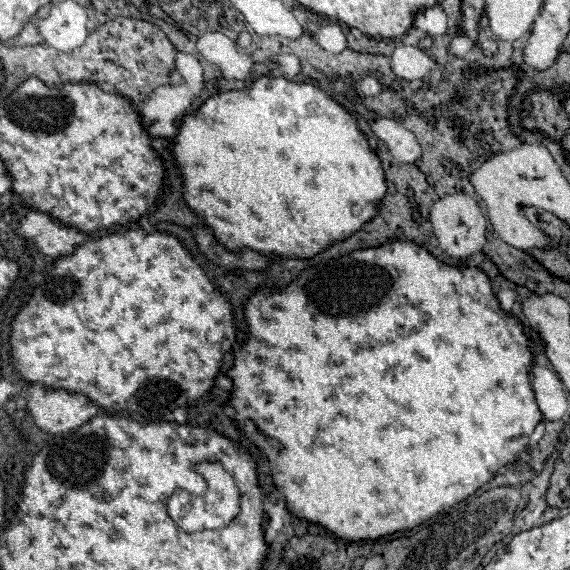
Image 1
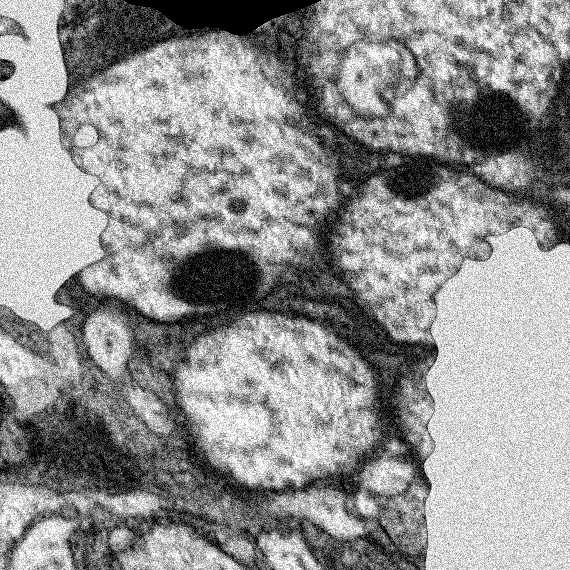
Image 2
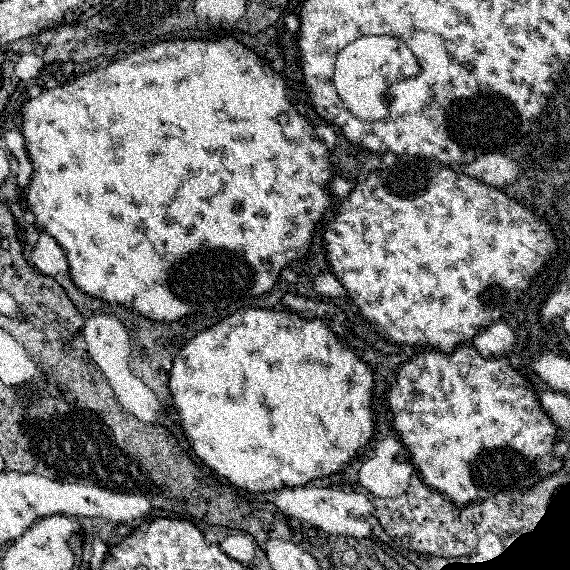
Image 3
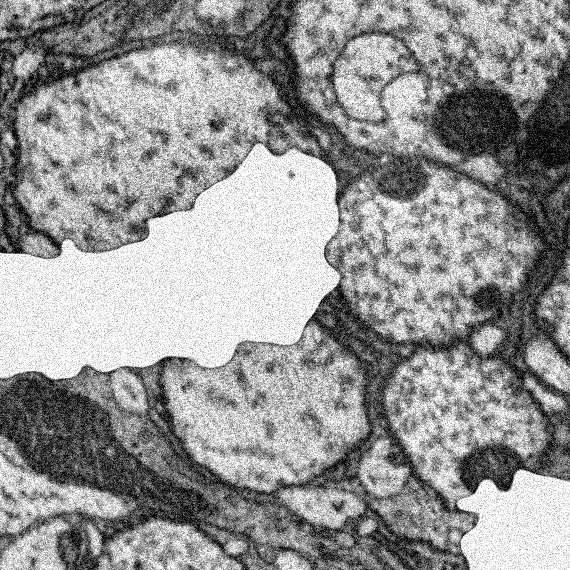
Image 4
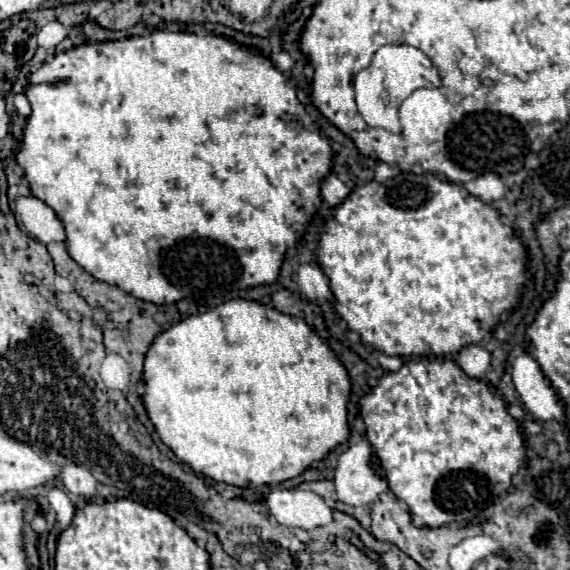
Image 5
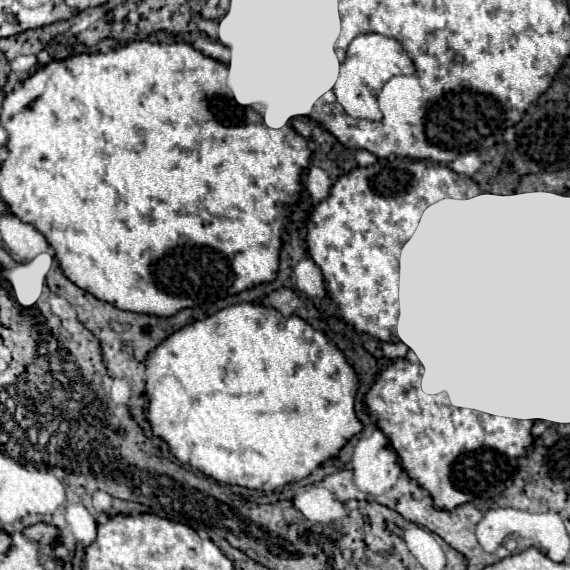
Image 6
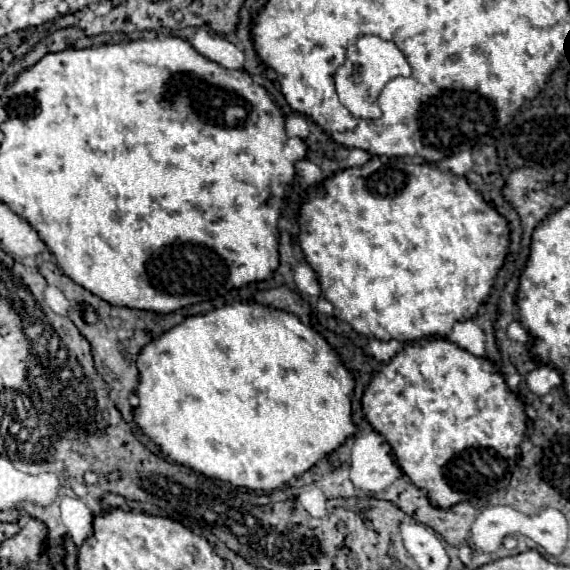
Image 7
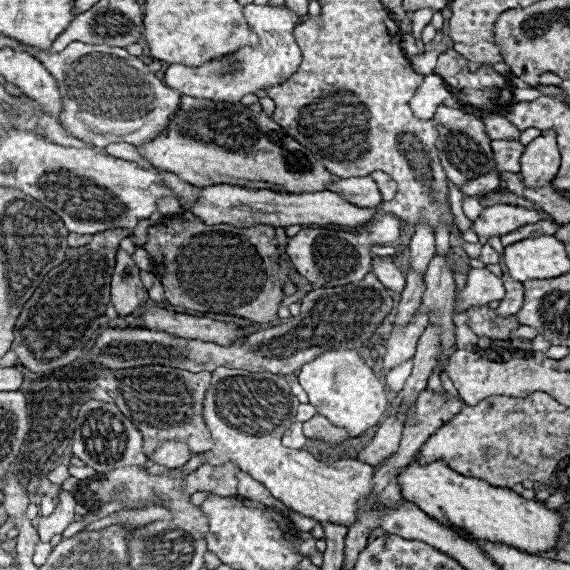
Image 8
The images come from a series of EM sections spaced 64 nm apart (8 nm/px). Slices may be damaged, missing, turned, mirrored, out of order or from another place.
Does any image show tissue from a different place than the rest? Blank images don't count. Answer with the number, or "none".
8

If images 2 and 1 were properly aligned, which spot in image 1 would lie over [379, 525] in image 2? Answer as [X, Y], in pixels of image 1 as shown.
[179, 50]

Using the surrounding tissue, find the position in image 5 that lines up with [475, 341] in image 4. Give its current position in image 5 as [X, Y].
[468, 362]

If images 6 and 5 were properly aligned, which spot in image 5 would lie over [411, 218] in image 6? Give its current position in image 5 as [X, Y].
[418, 233]

